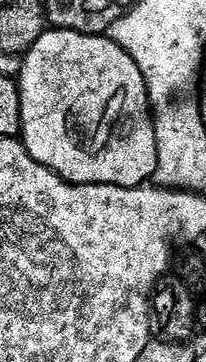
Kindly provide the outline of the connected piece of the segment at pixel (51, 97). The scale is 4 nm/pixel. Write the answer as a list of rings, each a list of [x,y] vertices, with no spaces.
[[[49,28],[36,40],[34,47],[23,54],[18,84],[21,115],[19,136],[22,138],[26,152],[38,163],[57,173],[62,180],[71,181],[74,184],[121,185],[122,188],[134,188],[153,180],[159,153],[156,146],[153,113],[149,108],[147,85],[144,82],[142,71],[138,69],[138,63],[108,35]]]

